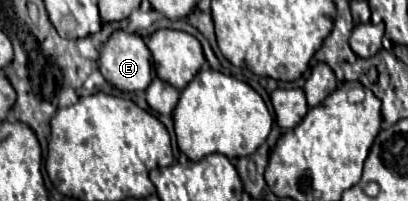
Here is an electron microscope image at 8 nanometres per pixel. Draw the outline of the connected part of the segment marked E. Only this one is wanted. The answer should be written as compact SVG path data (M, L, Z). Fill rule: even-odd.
M114 32L100 50L102 76L122 92L146 90L154 80L152 54L138 34Z

